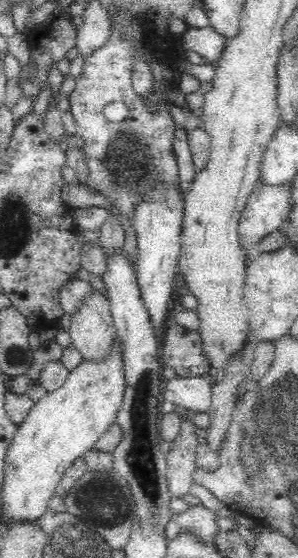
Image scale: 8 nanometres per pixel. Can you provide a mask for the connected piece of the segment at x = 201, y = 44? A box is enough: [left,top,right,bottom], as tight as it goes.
[181,26,227,65]

